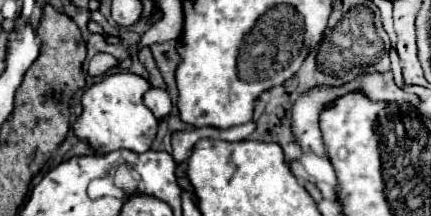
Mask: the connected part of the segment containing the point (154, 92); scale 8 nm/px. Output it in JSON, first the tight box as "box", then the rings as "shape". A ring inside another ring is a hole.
{"box":[144,87,172,117],"shape":[[[150,87],[146,93],[144,93],[144,105],[158,117],[166,117],[170,111],[172,111],[172,101],[170,101],[170,95],[166,89],[162,87]]]}

